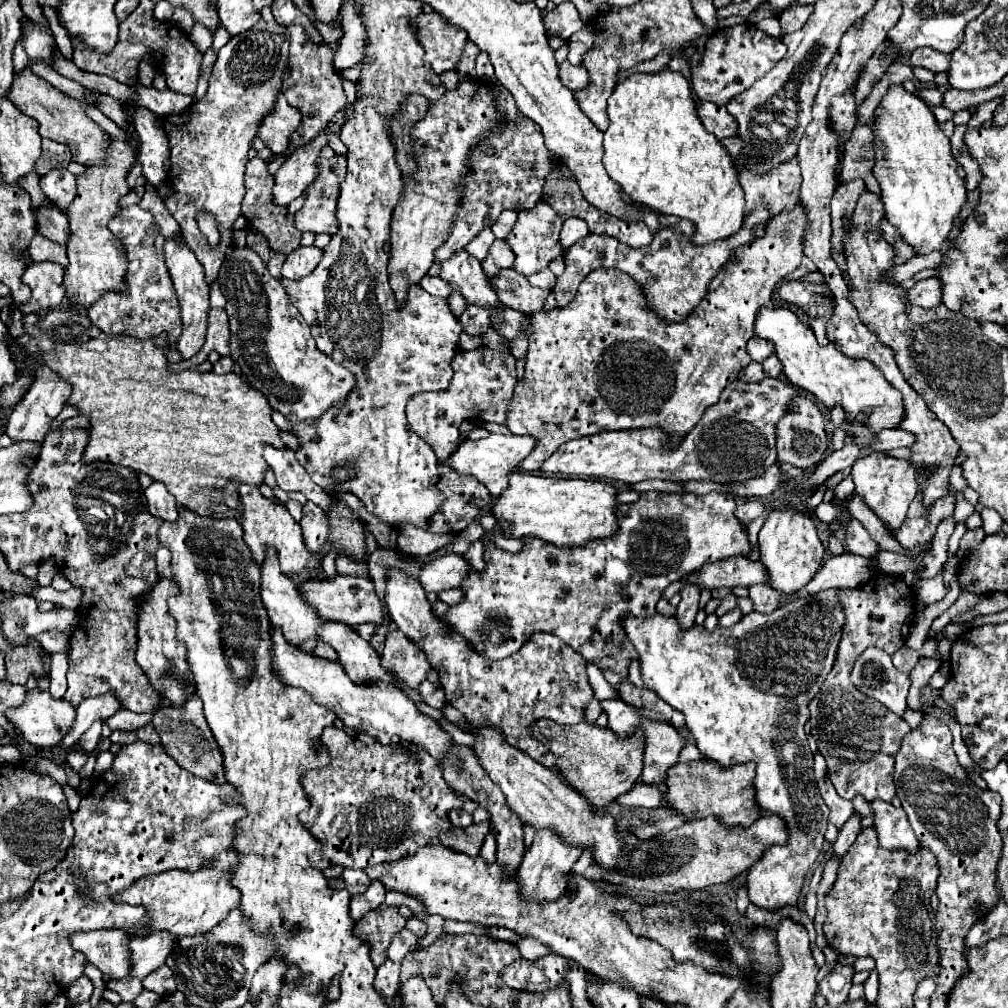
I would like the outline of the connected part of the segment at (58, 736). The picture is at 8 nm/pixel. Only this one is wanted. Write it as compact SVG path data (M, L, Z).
M35 687L33 691L27 691L25 703L13 711L7 711L5 717L19 731L19 735L25 741L29 741L31 745L51 747L51 745L59 745L61 739L65 737L65 733L69 731L69 727L75 719L75 707L71 703L67 703L65 699L53 699L47 689Z

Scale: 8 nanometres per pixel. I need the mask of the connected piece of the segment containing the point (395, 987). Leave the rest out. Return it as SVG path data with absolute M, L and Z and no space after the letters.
M387 959L381 967L377 967L375 987L377 993L381 993L387 1001L391 1001L399 991L399 965Z

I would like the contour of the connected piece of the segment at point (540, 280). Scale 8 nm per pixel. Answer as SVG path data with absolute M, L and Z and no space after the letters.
M547 269L547 271L537 271L537 275L529 275L527 277L529 285L533 287L539 287L539 289L553 289L555 287L555 275Z

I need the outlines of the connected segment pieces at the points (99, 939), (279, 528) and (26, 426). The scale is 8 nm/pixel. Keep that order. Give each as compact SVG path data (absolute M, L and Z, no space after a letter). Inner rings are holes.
M99 929L73 935L73 947L111 979L127 977L131 971L127 943L129 935L121 929Z
M249 485L239 487L239 499L243 505L243 521L241 521L243 541L249 545L253 559L257 563L261 563L263 555L265 555L265 545L271 545L277 551L279 565L285 575L295 575L295 573L303 571L311 553L307 551L307 547L303 543L299 523L295 523L295 519L289 515L289 511L283 505L275 505L271 499L263 497L257 487L249 487Z
M41 367L33 387L29 389L29 393L25 395L25 399L15 407L15 411L9 417L7 429L5 433L13 439L13 443L23 443L23 441L35 441L35 443L43 443L45 435L49 433L51 421L61 413L61 409L65 407L65 401L71 395L71 385L65 383L59 375L55 375L53 371L49 371L49 367Z

